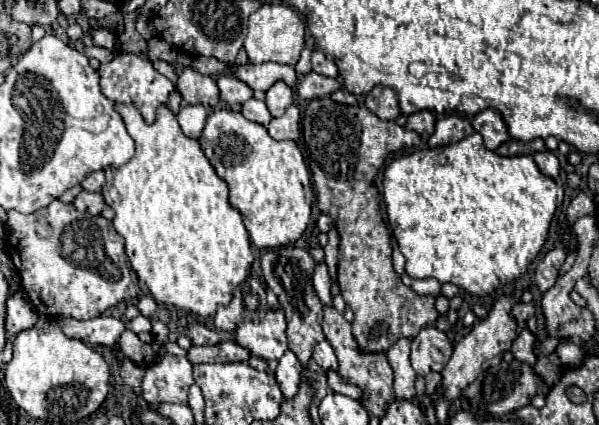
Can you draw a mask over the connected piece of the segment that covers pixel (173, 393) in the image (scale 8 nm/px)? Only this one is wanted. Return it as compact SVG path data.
M160 343L160 361L146 367L142 379L142 399L150 405L188 405L188 389L192 385L192 363L186 357L170 355L166 345Z

